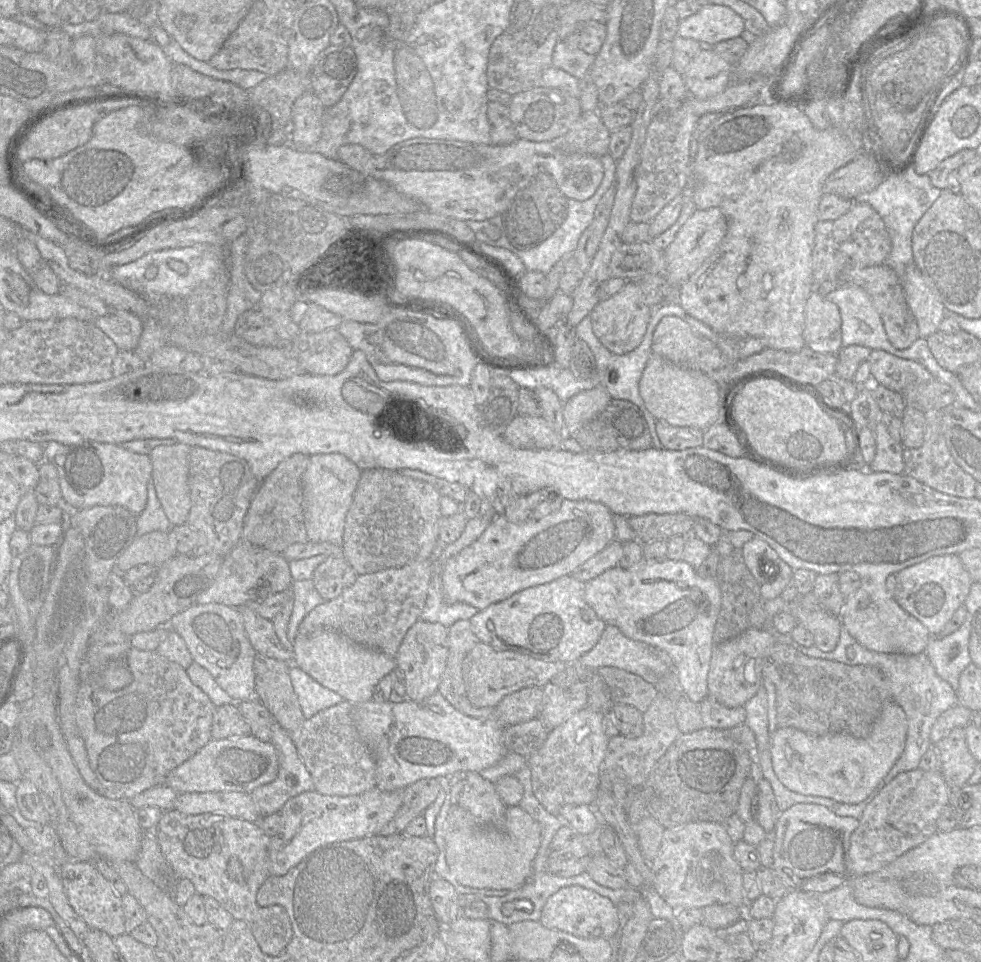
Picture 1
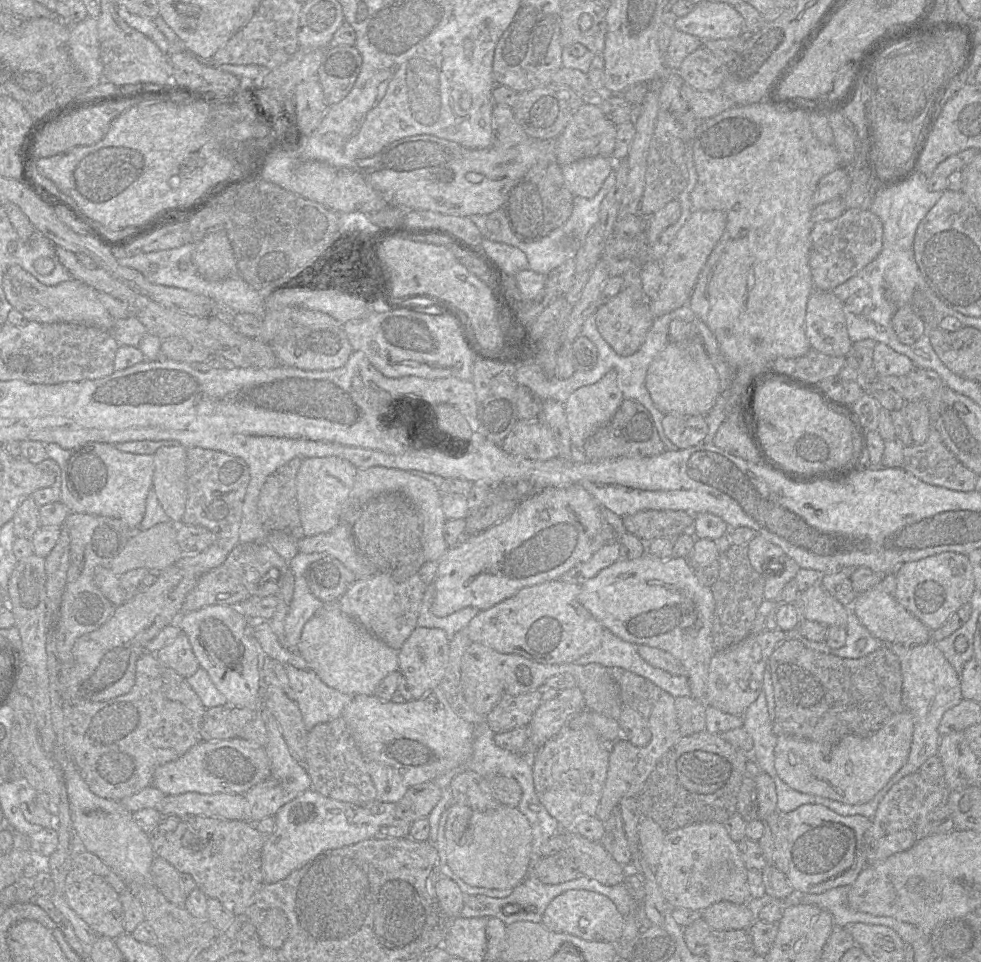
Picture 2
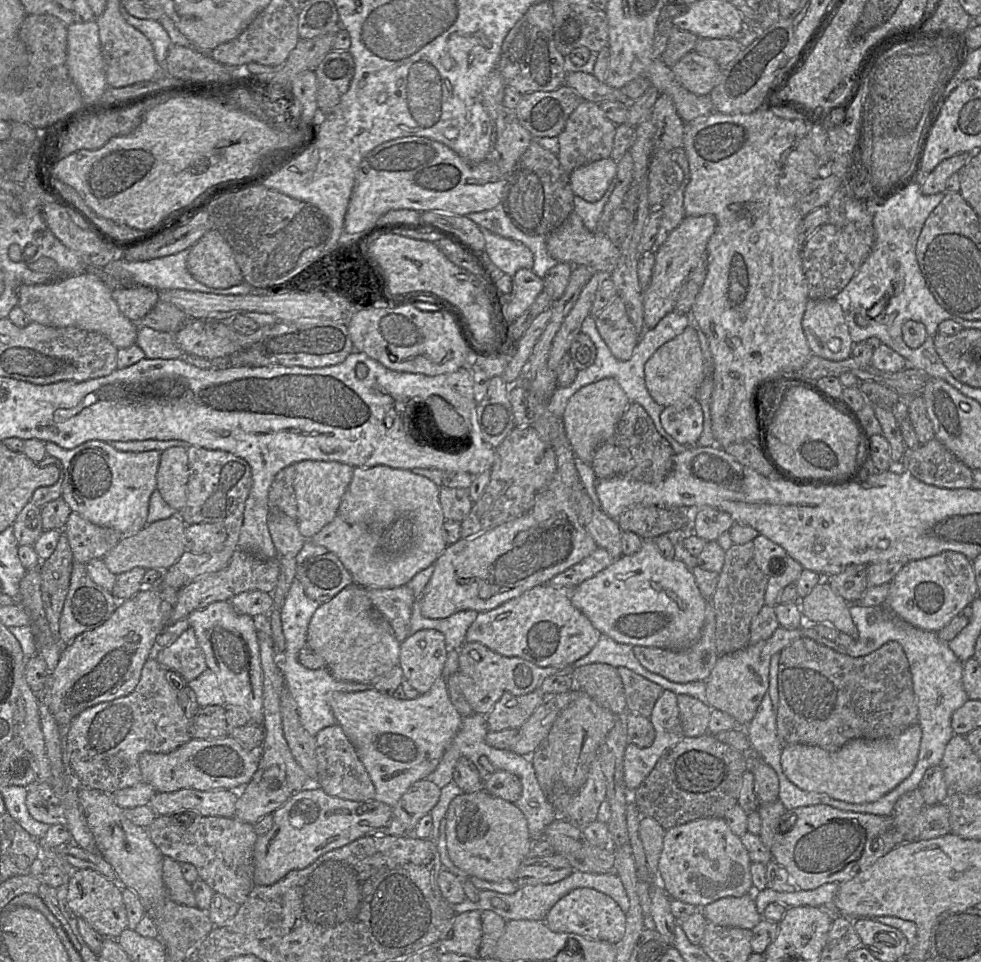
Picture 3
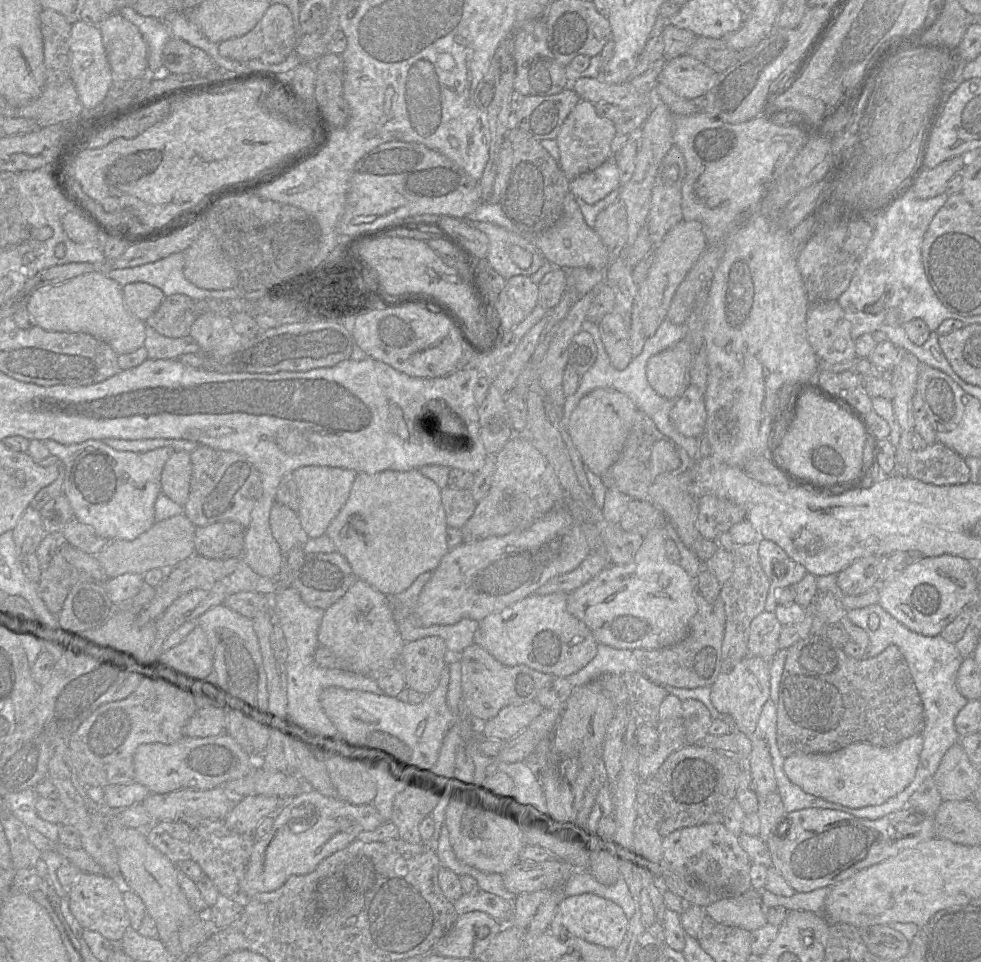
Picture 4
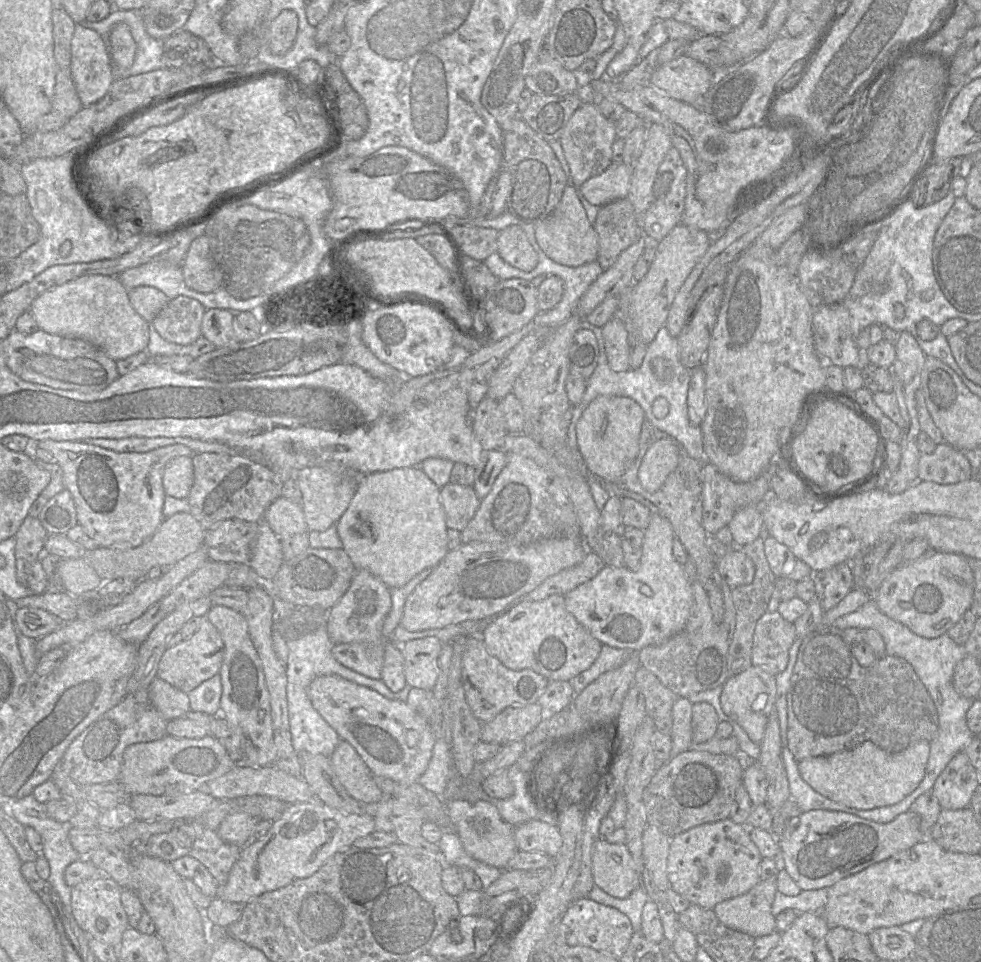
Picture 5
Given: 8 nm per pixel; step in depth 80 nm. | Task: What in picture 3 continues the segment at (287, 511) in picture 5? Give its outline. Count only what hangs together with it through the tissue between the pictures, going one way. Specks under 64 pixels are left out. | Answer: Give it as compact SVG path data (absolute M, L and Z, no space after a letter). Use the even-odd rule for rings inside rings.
M270 508L267 525L279 557L295 558L308 540L299 531L298 519L278 509Z

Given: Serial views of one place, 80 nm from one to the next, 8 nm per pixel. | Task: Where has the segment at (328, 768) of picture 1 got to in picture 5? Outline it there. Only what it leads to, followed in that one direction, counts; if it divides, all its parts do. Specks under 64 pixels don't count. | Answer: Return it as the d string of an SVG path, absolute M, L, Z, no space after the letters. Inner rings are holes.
M340 738L329 757L333 770L350 796L365 803L379 802L384 793L355 748Z

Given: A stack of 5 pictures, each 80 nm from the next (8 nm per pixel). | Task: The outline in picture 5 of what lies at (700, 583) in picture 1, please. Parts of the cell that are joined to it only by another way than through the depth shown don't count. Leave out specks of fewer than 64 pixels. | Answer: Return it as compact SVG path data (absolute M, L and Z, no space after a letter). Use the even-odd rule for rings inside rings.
M654 512L644 530L639 568L633 571L626 566L604 566L595 577L564 596L566 609L603 645L638 652L644 647L664 643L684 629L693 606L692 582L686 578L683 565L673 556L675 537L670 521Z

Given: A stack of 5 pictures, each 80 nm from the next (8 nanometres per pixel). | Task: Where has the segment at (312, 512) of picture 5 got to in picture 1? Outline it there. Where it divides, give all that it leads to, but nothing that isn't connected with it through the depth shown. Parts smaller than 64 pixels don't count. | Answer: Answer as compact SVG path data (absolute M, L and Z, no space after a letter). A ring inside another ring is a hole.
M326 453L310 456L302 477L304 523L309 541L342 545L346 515L361 474L362 470L343 454Z

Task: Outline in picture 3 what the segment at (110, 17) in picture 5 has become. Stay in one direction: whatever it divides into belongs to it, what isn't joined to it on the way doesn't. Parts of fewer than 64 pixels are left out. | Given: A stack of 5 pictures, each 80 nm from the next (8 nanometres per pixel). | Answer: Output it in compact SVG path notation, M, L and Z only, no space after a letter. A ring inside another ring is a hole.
M120 3L122 17L139 30L152 44L154 55L159 64L164 65L172 41L161 23L156 20L140 19L132 16Z

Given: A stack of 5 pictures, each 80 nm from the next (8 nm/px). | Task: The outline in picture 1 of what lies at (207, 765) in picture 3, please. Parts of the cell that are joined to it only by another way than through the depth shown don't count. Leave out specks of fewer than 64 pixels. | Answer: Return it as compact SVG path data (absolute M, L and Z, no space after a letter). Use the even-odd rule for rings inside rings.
M252 735L211 739L198 750L191 758L173 769L165 780L165 784L178 794L187 792L247 792L274 781L278 775L278 753L272 742L263 742Z

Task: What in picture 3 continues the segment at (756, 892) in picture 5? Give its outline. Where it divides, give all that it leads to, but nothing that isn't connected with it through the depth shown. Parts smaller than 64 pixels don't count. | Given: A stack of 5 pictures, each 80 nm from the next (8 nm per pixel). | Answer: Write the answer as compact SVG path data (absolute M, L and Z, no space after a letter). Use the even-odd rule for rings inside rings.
M754 891L742 897L725 897L701 909L707 921L722 927L752 930L761 920L754 900Z

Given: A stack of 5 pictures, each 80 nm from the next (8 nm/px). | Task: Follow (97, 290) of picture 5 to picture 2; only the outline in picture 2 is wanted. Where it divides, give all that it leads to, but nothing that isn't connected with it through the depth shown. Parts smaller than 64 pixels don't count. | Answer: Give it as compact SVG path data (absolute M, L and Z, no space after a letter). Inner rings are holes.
M18 265L7 269L3 275L3 291L7 301L28 321L39 323L77 323L109 331L115 320L98 298L98 291L70 279L56 286L46 286Z

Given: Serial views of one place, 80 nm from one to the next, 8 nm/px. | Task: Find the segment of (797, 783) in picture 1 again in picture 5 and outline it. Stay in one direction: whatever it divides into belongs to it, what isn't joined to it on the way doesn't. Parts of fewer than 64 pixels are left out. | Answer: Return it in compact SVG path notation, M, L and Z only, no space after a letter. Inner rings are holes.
M921 740L901 752L888 752L871 741L830 756L803 759L798 770L803 780L821 795L859 810L896 804L912 793L922 781L930 753L928 741Z

